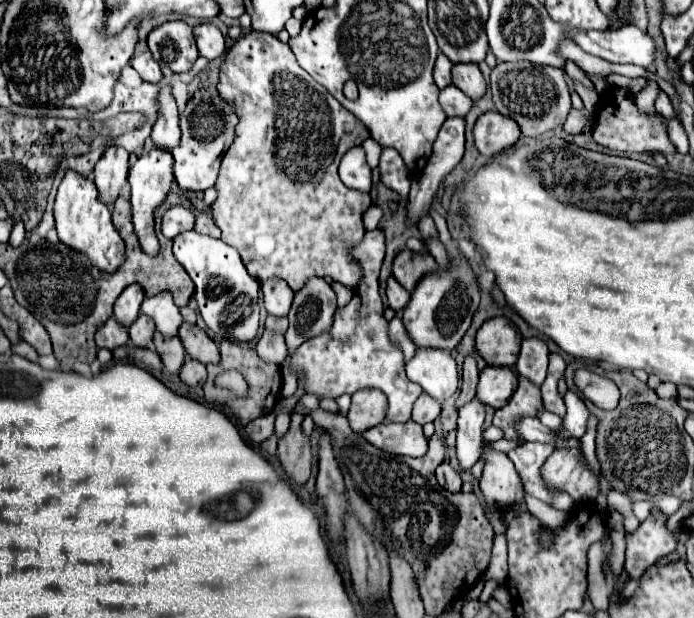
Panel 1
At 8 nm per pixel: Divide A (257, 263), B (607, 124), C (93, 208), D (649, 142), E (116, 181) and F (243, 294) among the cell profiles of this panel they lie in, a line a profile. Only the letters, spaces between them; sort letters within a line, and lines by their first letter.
A
B D
C
E
F

